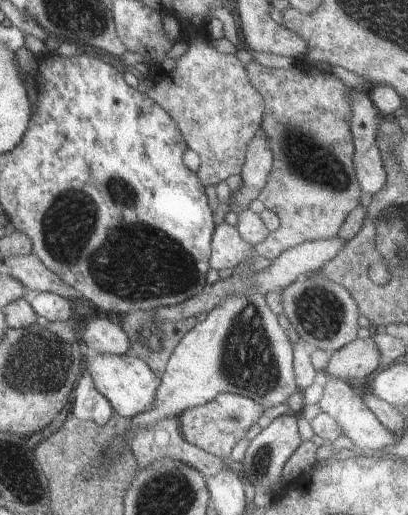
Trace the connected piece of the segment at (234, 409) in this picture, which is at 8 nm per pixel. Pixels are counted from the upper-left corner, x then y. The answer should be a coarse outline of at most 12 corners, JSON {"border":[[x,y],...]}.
{"border":[[217,393],[179,415],[189,444],[229,459],[265,410]]}

